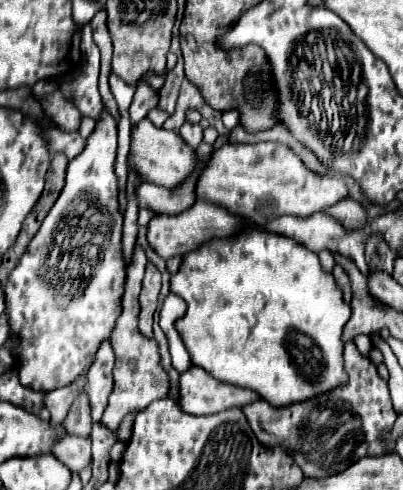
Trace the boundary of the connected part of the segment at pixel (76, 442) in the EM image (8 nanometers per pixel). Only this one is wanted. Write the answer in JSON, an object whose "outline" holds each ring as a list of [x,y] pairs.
{"outline":[[[65,436],[55,444],[53,456],[61,460],[71,472],[81,472],[91,464],[91,440],[81,436]]]}

